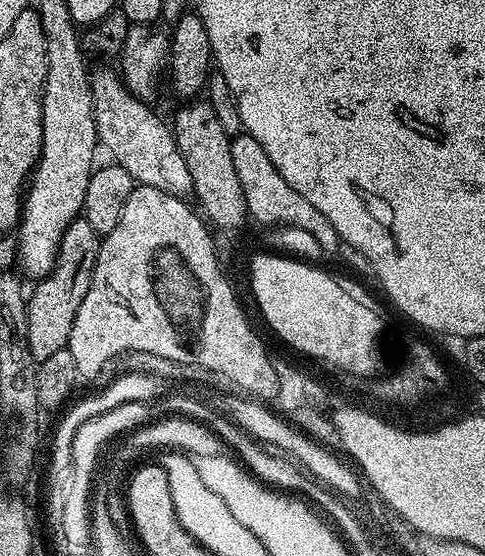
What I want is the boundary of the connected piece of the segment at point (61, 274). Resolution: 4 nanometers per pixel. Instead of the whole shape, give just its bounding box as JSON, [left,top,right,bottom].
[27,216,102,344]

